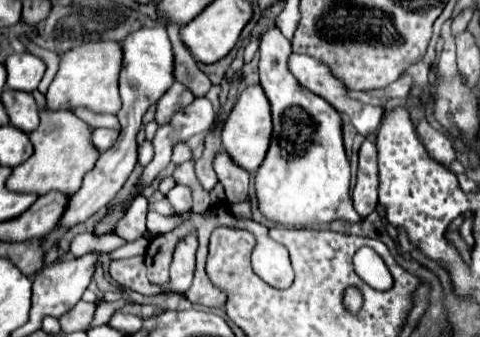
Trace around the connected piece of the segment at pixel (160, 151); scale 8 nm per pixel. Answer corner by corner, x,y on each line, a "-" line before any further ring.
195,98
191,106
179,110
167,126
161,126
153,138
153,160
143,168
137,184
137,194
141,194
171,162
171,148
177,142
187,142
195,134
207,132
215,122
213,104
207,98

